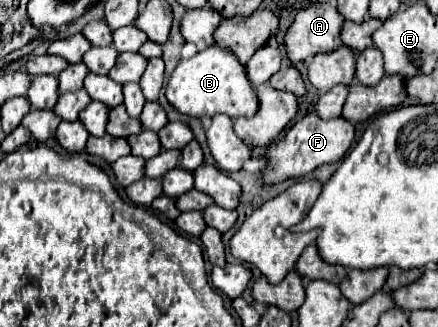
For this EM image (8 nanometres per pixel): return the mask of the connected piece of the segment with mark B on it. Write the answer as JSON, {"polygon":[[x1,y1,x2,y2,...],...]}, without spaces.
{"polygon":[[218,44,178,62,166,86,166,98,178,112,196,118,214,114,228,114,232,118,254,116,260,104,256,98,256,88,246,74,246,66,232,50,220,48]]}

